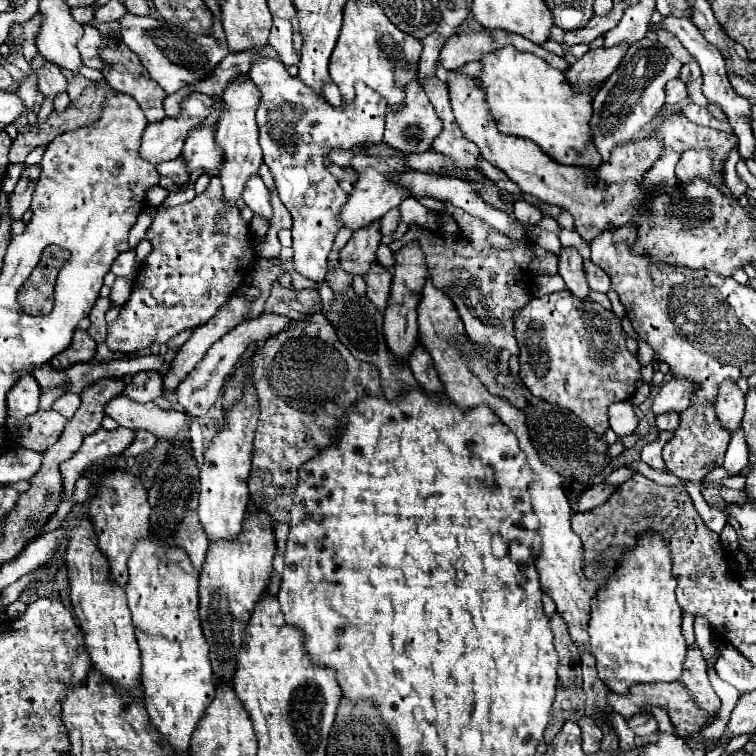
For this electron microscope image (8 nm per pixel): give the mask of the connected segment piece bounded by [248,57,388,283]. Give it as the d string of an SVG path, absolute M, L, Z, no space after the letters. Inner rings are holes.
M258 57L254 59L248 77L254 81L254 85L260 89L260 105L256 111L256 121L260 129L260 147L264 151L264 163L270 167L272 177L276 181L276 189L280 195L280 201L286 205L286 209L292 215L292 249L294 249L294 269L296 273L304 275L306 279L314 283L322 283L326 279L328 271L328 253L332 249L334 237L340 229L340 223L336 223L336 213L340 203L348 197L340 187L338 181L332 179L328 173L328 151L334 147L354 147L360 143L380 143L384 137L384 119L388 105L376 91L372 91L364 83L356 83L356 99L352 103L342 103L342 109L332 107L322 95L314 93L312 89L304 87L304 83L298 77L292 77L286 67L278 59L270 57Z

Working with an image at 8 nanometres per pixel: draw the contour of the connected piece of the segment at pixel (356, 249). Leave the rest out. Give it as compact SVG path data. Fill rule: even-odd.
M376 221L372 227L364 227L364 231L356 231L350 241L340 249L340 269L348 275L366 275L368 269L376 263L376 249L380 245L380 223Z

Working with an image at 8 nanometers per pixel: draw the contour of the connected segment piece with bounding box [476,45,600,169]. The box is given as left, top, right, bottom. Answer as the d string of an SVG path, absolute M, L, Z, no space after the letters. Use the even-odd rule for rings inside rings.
M512 45L486 53L480 63L482 73L476 81L484 89L490 115L496 119L502 133L534 141L544 153L564 165L584 165L588 169L600 165L600 155L596 155L596 151L588 151L592 95L578 95L572 91L562 71L550 67L534 53L522 53Z

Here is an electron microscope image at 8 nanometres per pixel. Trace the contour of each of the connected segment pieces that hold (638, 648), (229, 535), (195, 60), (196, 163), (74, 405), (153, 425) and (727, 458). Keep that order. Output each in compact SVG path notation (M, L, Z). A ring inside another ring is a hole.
M644 535L640 547L632 555L624 555L624 563L616 569L616 575L608 581L604 591L598 591L592 603L590 615L590 651L598 663L598 675L606 687L618 695L630 695L630 687L636 683L660 683L676 681L682 675L682 665L686 661L686 639L682 635L682 611L676 603L676 579L670 573L672 559L668 547L664 547L660 535Z
M248 383L244 391L244 399L236 405L236 409L228 411L222 431L218 433L218 437L214 437L210 449L204 453L204 465L200 471L198 517L210 543L232 541L242 531L246 505L250 501L246 479L248 479L250 461L252 461L252 439L254 439L256 419L258 419L256 391Z
M128 13L124 15L124 19L120 19L120 25L122 41L128 45L130 51L134 51L140 57L146 71L164 89L166 95L174 95L184 87L206 79L216 69L216 65L228 55L228 51L224 51L224 47L212 41L210 35L182 31L180 27L168 21L160 21L154 17L138 17Z
M204 127L192 131L184 143L180 159L184 161L188 175L200 167L216 169L216 163L220 163L220 147L216 147L212 129Z
M70 393L70 395L62 395L52 409L60 411L60 415L64 415L66 419L72 419L72 415L76 413L76 409L80 407L80 395L78 393Z
M118 395L106 405L106 415L126 429L146 429L158 439L174 439L178 431L188 427L188 415L180 411L160 409L156 403L132 403L128 397Z
M738 431L736 435L732 435L728 451L724 455L724 469L730 475L738 475L740 471L744 471L748 465L748 447L744 441L744 431Z

